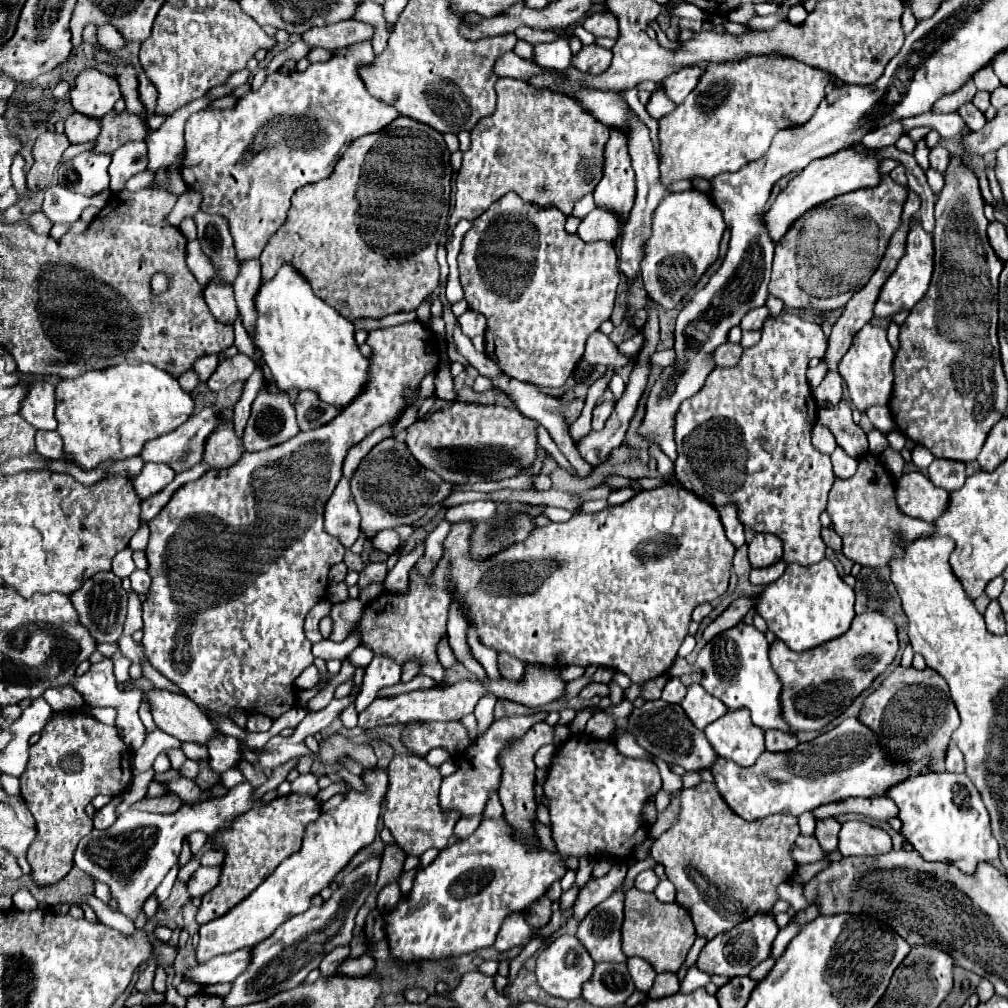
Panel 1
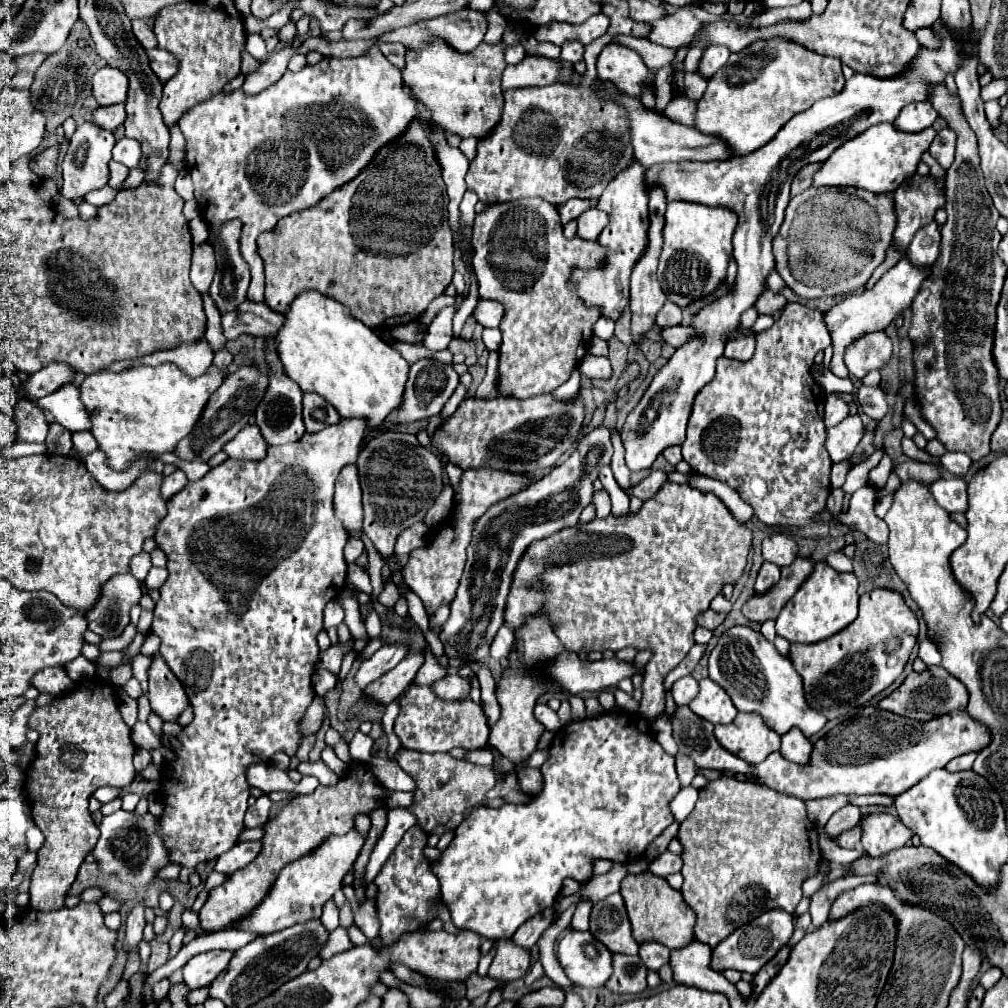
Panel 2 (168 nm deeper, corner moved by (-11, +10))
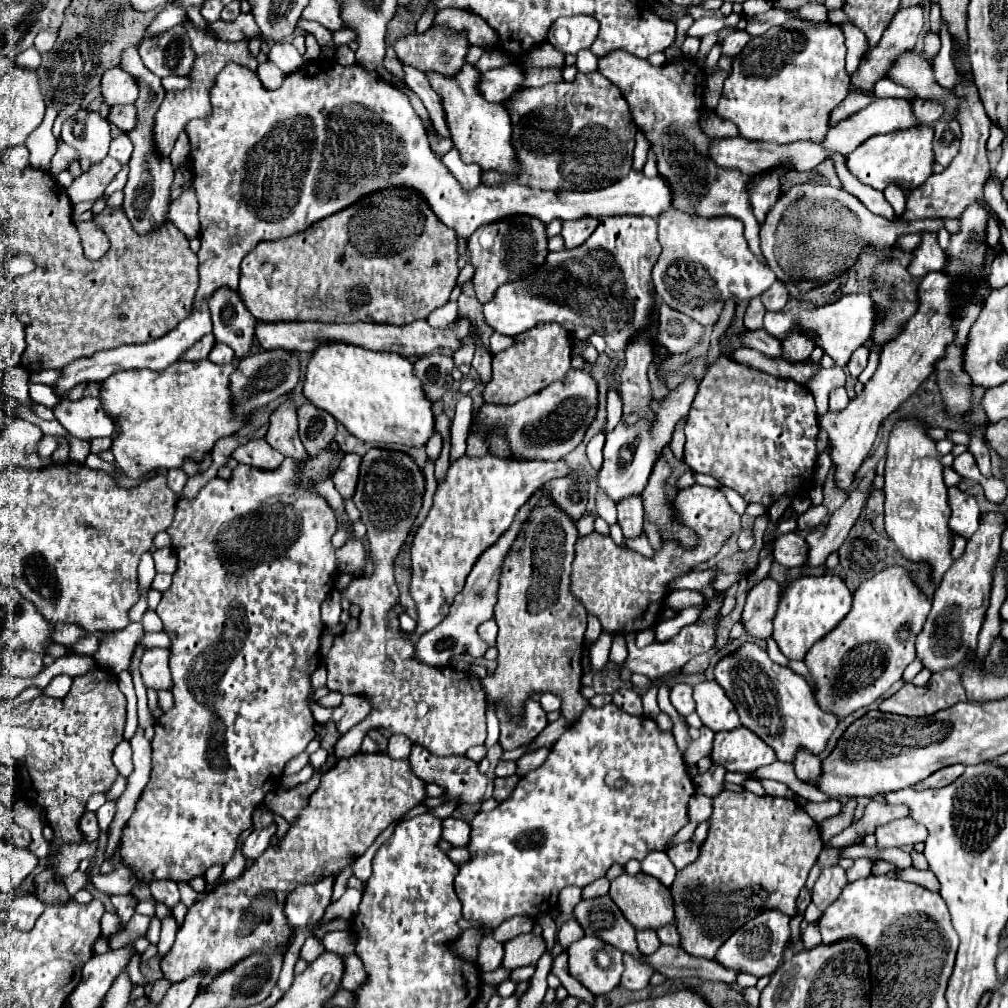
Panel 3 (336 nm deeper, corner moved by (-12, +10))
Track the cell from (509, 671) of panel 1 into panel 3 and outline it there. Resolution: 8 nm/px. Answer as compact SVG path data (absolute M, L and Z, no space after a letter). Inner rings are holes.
M489 620L489 622L483 622L479 628L477 628L477 632L479 632L479 636L493 648L495 646L495 638L497 638L497 624L493 622L493 620Z

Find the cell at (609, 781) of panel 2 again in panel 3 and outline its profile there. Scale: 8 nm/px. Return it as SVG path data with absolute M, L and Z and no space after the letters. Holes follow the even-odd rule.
M613 702L605 704L601 708L593 708L587 706L581 714L581 718L577 722L573 722L567 732L561 734L561 738L555 742L555 746L551 748L547 760L531 770L529 774L525 774L519 784L515 786L515 790L511 792L511 796L507 800L503 800L495 810L491 812L477 812L477 816L469 822L471 826L471 842L469 842L469 850L471 850L471 860L465 862L455 878L455 892L463 904L463 918L465 920L475 920L475 922L485 922L493 928L497 928L503 920L511 918L511 916L529 916L529 918L537 918L541 914L549 914L555 904L557 904L557 896L565 886L587 886L589 882L597 880L599 876L605 876L607 870L613 864L621 864L625 866L629 860L643 860L649 852L655 850L667 850L669 842L673 840L673 836L689 822L687 818L687 802L689 798L695 794L695 786L693 780L687 772L687 766L681 758L681 752L675 744L675 738L671 732L661 730L655 720L647 718L647 716L631 716L627 712L623 712L621 708L617 708Z

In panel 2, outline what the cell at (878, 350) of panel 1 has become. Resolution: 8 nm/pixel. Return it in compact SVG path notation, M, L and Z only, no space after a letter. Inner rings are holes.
M884 330L874 334L864 334L864 338L856 338L852 346L844 352L846 368L852 376L862 380L870 370L882 370L892 358L892 340Z

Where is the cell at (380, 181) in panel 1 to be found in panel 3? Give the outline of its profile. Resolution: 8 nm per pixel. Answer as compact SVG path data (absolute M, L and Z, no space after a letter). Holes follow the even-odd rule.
M383 190L377 194L367 196L365 200L349 206L349 210L341 210L339 214L333 214L329 218L325 218L323 222L317 222L315 226L311 226L309 230L289 236L289 238L281 238L281 240L273 240L273 242L261 242L243 262L241 262L241 278L239 278L239 296L245 302L247 310L253 314L255 320L259 322L291 322L291 320L317 320L317 322L373 322L373 324L393 324L393 326L405 326L409 322L415 320L425 320L435 308L443 306L449 302L449 294L453 290L453 286L457 284L457 276L459 276L459 268L457 268L457 234L447 228L441 220L437 220L437 216L433 216L433 212L429 210L429 206L417 198L411 192L405 190Z

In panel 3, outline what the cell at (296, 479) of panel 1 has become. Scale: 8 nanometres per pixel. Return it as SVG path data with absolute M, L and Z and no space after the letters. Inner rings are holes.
M325 448L317 458L309 458L301 470L295 470L295 462L291 458L285 458L283 466L275 472L263 472L255 470L251 466L239 464L233 470L231 480L213 478L203 486L195 500L179 500L173 524L169 526L171 536L171 548L179 558L177 572L173 574L173 584L167 592L163 592L163 598L157 606L157 616L163 622L163 630L171 638L171 674L173 674L173 708L163 712L155 720L155 736L151 740L151 780L147 782L143 794L137 800L135 812L129 818L129 822L123 828L121 836L121 848L119 856L121 862L137 872L137 880L143 884L151 884L155 880L173 880L173 882L189 882L195 876L203 876L205 870L213 864L227 864L233 856L237 838L241 832L251 828L251 816L253 810L263 804L263 798L267 792L273 792L279 788L279 778L283 774L285 764L303 752L307 744L315 738L313 732L313 714L307 704L309 694L309 678L313 670L319 666L321 654L319 654L319 638L323 634L323 622L321 622L321 602L327 598L327 594L333 588L333 578L337 576L337 562L335 562L335 548L331 544L331 536L337 532L335 516L329 504L317 496L311 494L311 482L323 480L329 476L329 466L337 458L337 450Z

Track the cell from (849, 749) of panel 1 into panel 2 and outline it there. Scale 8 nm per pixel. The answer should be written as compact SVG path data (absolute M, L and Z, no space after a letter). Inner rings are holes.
M866 706L858 716L844 720L828 736L816 740L812 758L804 766L788 762L780 752L772 752L746 774L756 786L768 786L780 794L800 800L828 798L836 794L888 794L898 796L924 776L966 752L978 752L990 742L988 730L974 722L968 712L952 712L930 722L916 722L892 712Z

